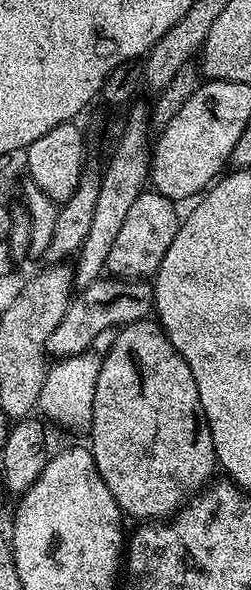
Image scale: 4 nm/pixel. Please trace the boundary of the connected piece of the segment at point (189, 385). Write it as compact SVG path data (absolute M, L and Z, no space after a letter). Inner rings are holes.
M142 320L132 322L118 329L115 336L115 345L112 346L111 352L103 355L101 367L99 368L99 380L95 384L95 400L93 401L93 424L91 435L93 434L93 459L99 468L99 476L107 484L111 496L115 496L117 507L126 515L137 520L168 520L188 503L194 494L205 489L207 483L214 477L213 469L218 469L219 463L217 453L211 440L211 428L205 419L205 409L199 400L199 388L195 388L195 376L191 376L191 368L187 368L187 360L179 356L179 352L171 344L171 340L166 336L161 323L156 320Z

